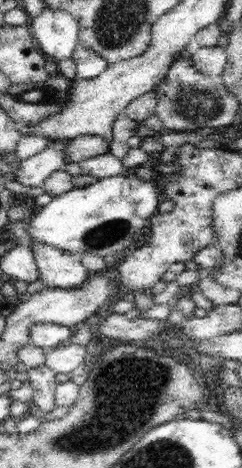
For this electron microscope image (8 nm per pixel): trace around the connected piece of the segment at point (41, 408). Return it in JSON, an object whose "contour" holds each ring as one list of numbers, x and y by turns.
{"contour":[[45,363,41,366,35,368,28,368,28,377,30,380,27,382,34,389,33,391,33,408,41,416,52,411,57,405,55,404,54,391,56,391,57,382,56,382,56,373,50,369]]}

